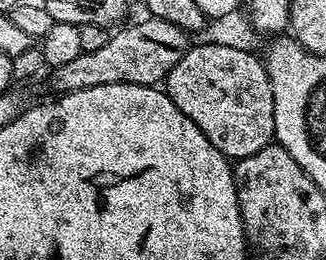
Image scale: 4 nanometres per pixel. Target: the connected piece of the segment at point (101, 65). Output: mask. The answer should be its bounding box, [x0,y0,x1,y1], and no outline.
[52,17,191,92]

